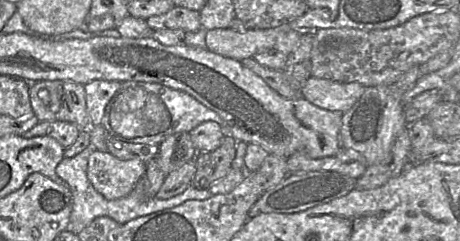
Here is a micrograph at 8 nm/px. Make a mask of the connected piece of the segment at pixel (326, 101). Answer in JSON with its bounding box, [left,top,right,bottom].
[300,77,365,113]

